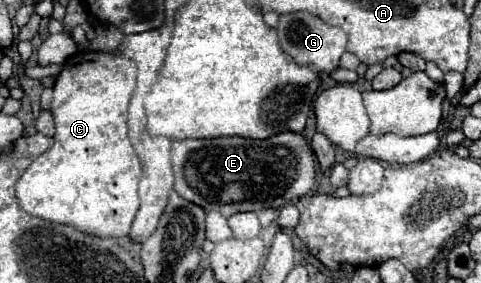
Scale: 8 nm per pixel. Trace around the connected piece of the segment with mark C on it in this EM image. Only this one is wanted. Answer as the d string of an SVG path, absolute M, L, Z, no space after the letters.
M79 52L63 64L53 88L55 144L31 162L17 182L21 208L49 222L71 224L95 236L127 236L139 210L139 158L127 136L127 108L137 66L107 52Z

